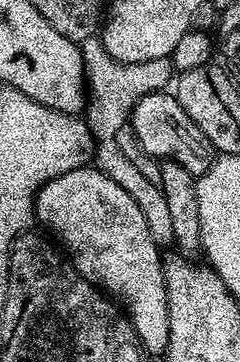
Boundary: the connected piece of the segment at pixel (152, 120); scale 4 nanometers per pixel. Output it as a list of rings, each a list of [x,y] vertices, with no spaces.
[[[174,92],[150,93],[142,97],[133,107],[129,124],[136,139],[139,140],[140,147],[150,157],[165,161],[176,161],[181,163],[181,167],[185,167],[185,171],[196,175],[209,172],[211,165],[217,160],[217,150],[209,143],[205,131],[201,131],[201,127],[197,127],[197,123],[193,123],[193,119],[189,119],[189,115],[185,115],[181,103],[177,103]]]

